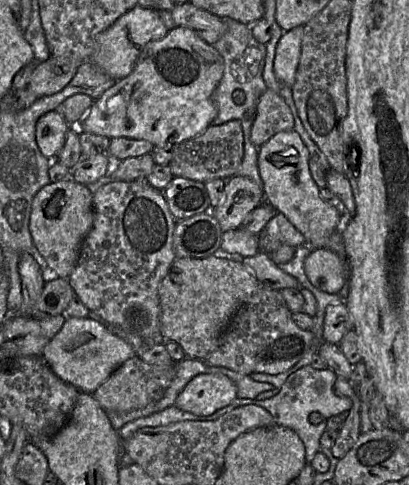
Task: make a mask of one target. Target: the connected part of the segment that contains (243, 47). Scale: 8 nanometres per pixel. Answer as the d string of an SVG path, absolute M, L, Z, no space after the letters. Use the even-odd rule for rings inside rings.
M221 18L226 30L221 38L212 46L219 52L224 61L223 76L213 92L212 100L217 108L217 115L211 125L222 125L229 121L239 121L243 133L243 159L237 175L248 177L262 187L258 168L259 147L250 139L251 127L256 113L260 96L267 90L262 77L265 65L266 45L259 43L252 34L251 28L231 18ZM241 90L245 94L245 101L237 104L233 101L233 93Z

